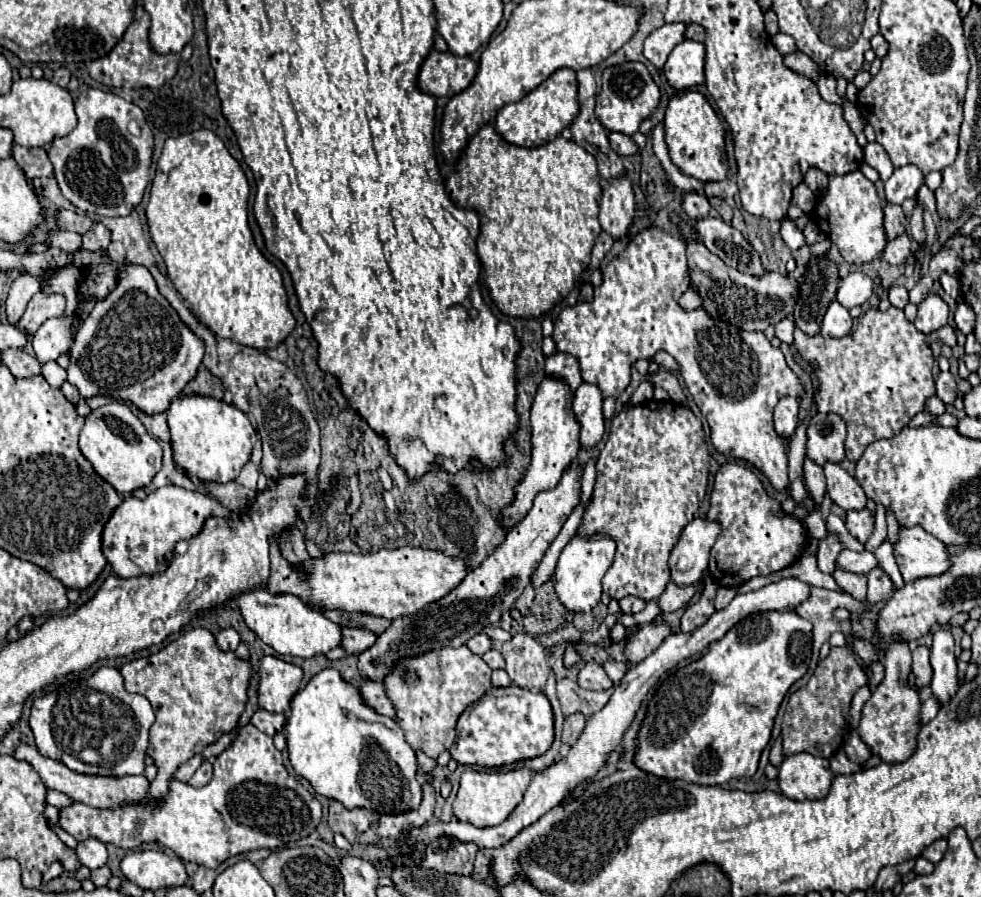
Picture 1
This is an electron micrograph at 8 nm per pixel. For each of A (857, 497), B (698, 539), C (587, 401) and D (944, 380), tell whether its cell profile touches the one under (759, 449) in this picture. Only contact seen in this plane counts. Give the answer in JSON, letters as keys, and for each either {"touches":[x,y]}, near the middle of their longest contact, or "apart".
{"A":"apart","B":"apart","C":{"touches":[597,387]},"D":"apart"}

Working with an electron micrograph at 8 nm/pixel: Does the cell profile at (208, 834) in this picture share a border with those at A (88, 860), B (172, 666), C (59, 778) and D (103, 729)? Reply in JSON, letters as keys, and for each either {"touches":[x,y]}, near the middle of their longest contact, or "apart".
{"A":{"touches":[95,839]},"B":{"touches":[163,798]},"C":{"touches":[108,808]},"D":"apart"}

